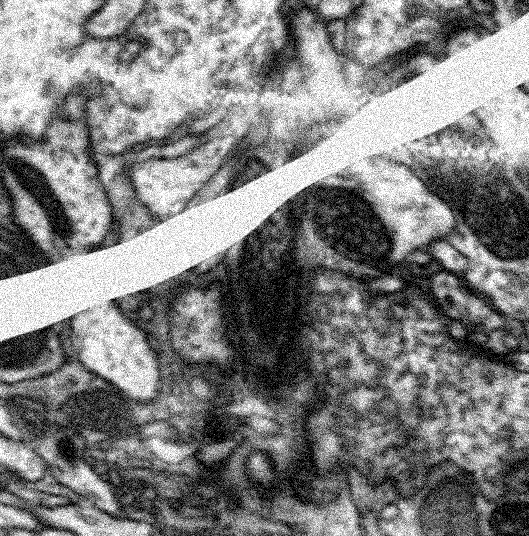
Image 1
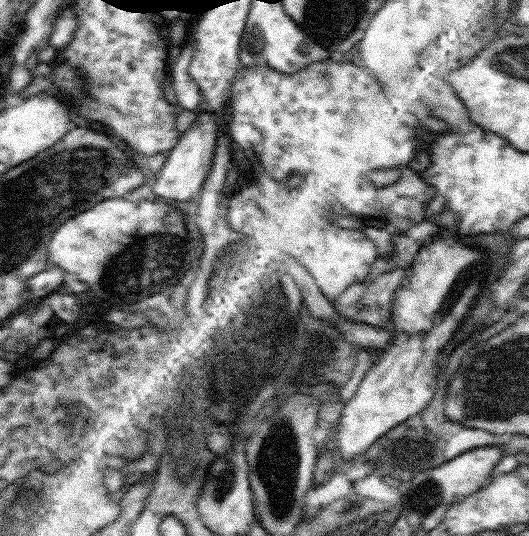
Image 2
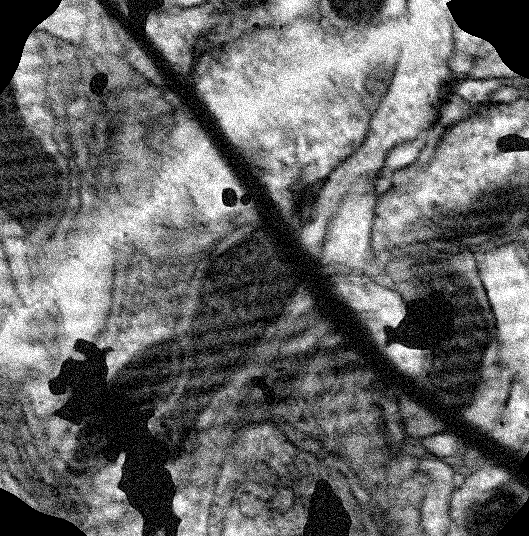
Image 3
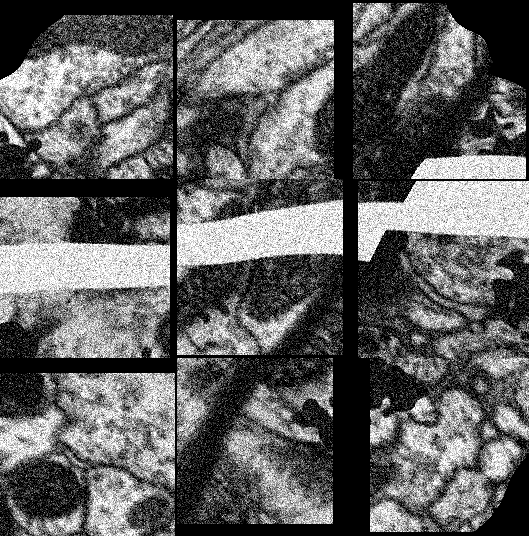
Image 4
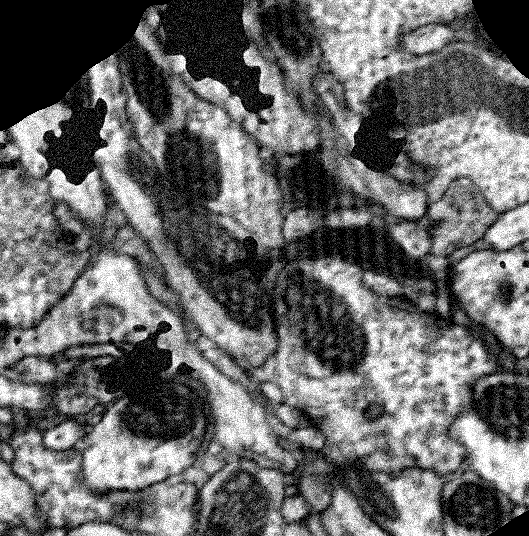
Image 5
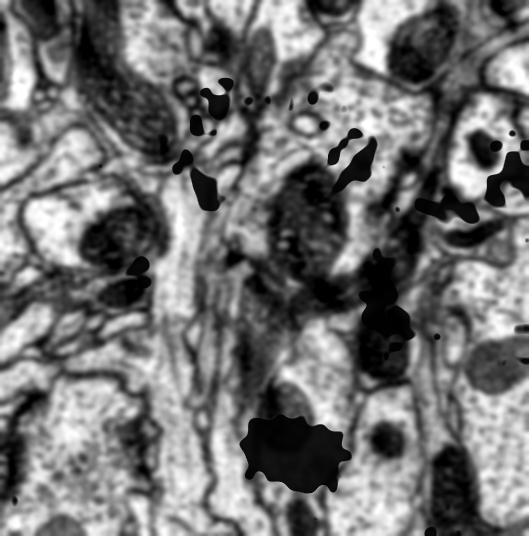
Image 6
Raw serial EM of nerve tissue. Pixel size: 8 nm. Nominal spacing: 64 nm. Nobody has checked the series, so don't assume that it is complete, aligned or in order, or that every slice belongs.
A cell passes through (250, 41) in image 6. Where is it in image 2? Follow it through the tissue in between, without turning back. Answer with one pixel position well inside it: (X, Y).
(272, 38)

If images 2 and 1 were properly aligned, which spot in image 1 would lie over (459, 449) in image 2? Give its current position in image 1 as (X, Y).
(44, 403)

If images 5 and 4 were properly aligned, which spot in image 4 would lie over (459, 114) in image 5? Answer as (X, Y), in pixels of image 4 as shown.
(92, 39)

